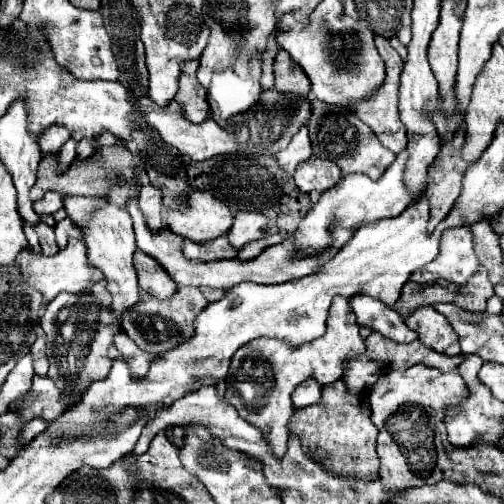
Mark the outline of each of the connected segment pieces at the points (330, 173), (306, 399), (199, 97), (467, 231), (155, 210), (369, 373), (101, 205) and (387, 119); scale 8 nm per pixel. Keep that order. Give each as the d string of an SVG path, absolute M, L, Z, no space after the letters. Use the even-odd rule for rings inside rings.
M311 158L299 164L293 178L301 192L325 192L341 180L341 170L331 160Z
M305 380L303 384L299 384L295 388L295 392L292 394L294 407L300 409L317 404L321 400L321 392L323 392L323 388L315 380Z
M191 60L191 62L183 64L181 76L179 76L179 92L173 100L177 100L177 104L181 104L183 116L187 120L201 124L209 116L209 106L205 100L205 88L195 78L197 66L199 66L199 60Z
M469 226L451 228L443 232L439 256L411 274L411 280L417 284L433 284L443 278L453 284L465 284L477 270L479 260L473 252L473 232Z
M141 184L139 188L139 208L145 216L145 222L151 230L161 230L163 228L163 220L161 220L161 202L163 202L163 192L159 192L159 188L151 186L151 184Z
M365 354L355 356L355 360L347 360L345 372L343 372L343 382L347 392L351 394L361 394L365 388L375 384L375 380L381 376L381 364L367 358Z
M63 196L63 200L67 216L81 230L83 242L87 246L87 264L103 272L107 280L107 290L113 294L113 310L117 312L117 320L121 320L121 312L131 308L141 296L137 274L133 268L133 252L137 250L137 246L131 216L111 204L109 198L101 196Z
M375 36L375 44L377 44L377 50L379 50L383 62L385 62L385 80L367 100L361 100L361 104L351 104L351 108L353 108L355 116L359 116L359 120L363 120L373 130L373 134L379 138L379 142L383 146L387 146L391 152L397 154L407 146L407 130L405 130L403 122L399 120L399 108L397 108L397 102L399 102L399 74L401 74L401 68L403 68L403 60L399 58L399 54L395 52L395 48L389 44L387 38Z

